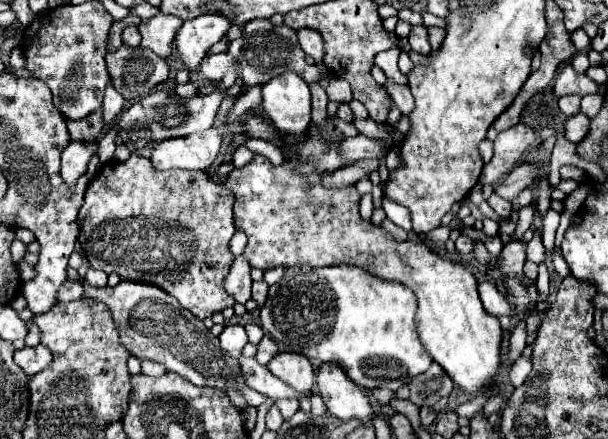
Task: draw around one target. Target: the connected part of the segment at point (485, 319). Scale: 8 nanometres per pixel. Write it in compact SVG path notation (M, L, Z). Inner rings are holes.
M309 124L309 138L299 144L297 150L285 152L285 162L281 166L273 166L269 158L265 156L253 156L253 160L233 170L225 186L231 190L235 204L235 228L247 234L247 248L245 258L253 268L269 270L277 266L337 266L337 264L353 264L369 270L371 274L377 274L383 280L395 280L405 286L409 286L417 300L417 326L421 334L423 346L429 350L431 358L445 368L445 372L451 376L455 384L461 384L465 392L483 392L487 390L487 384L493 380L497 368L499 368L499 346L501 346L501 324L493 314L487 314L483 310L483 304L477 294L477 278L467 270L465 266L437 256L427 244L423 242L397 242L385 228L375 226L359 216L359 192L355 186L347 188L325 188L323 186L323 174L333 174L335 170L343 168L345 164L339 158L341 154L341 142L337 140L325 140L321 134L321 128L317 124ZM299 162L315 162L315 170L311 174L303 174L297 170Z

